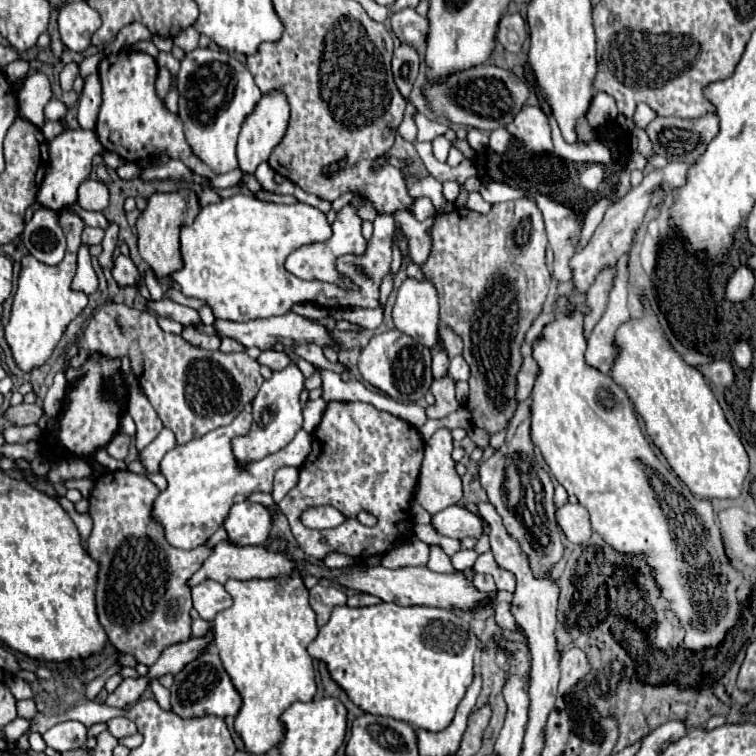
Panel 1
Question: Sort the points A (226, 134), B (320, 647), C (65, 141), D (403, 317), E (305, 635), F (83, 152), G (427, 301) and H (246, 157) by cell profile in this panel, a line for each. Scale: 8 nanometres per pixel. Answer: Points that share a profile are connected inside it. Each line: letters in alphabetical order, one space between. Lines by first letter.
A
B
C F
D G
E
H

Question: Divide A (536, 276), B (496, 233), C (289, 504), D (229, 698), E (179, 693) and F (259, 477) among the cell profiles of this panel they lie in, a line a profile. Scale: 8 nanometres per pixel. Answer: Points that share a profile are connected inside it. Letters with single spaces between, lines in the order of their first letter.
A B
C
D E
F

